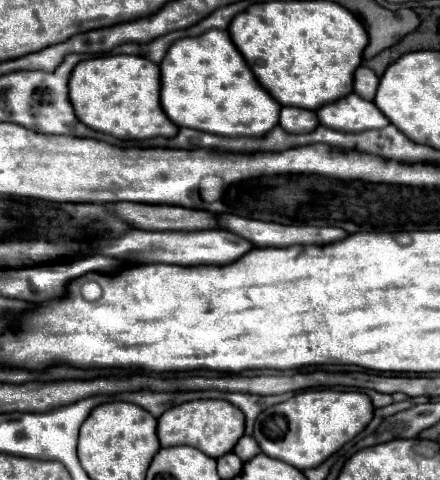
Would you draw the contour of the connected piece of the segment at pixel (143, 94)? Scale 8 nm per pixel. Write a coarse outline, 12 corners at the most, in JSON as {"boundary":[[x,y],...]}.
{"boundary":[[144,56],[82,60],[76,118],[120,140],[172,138],[160,68]]}

